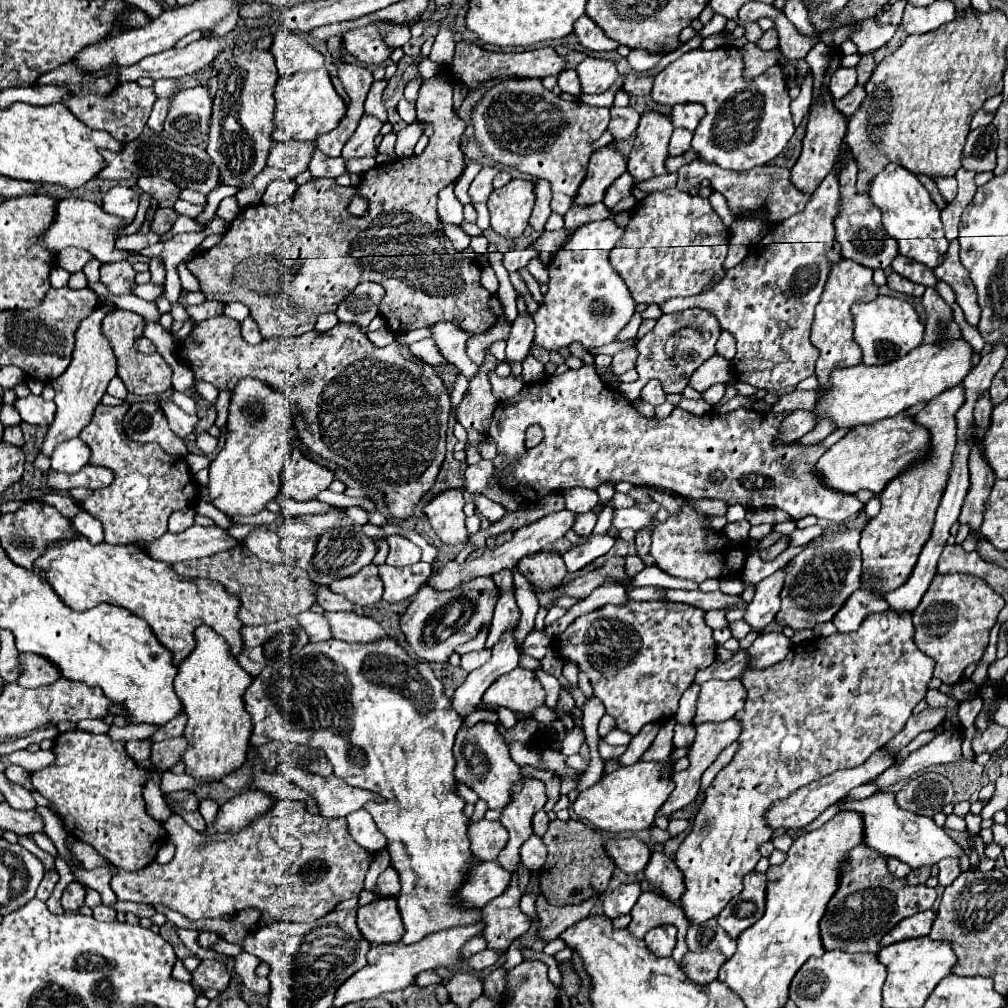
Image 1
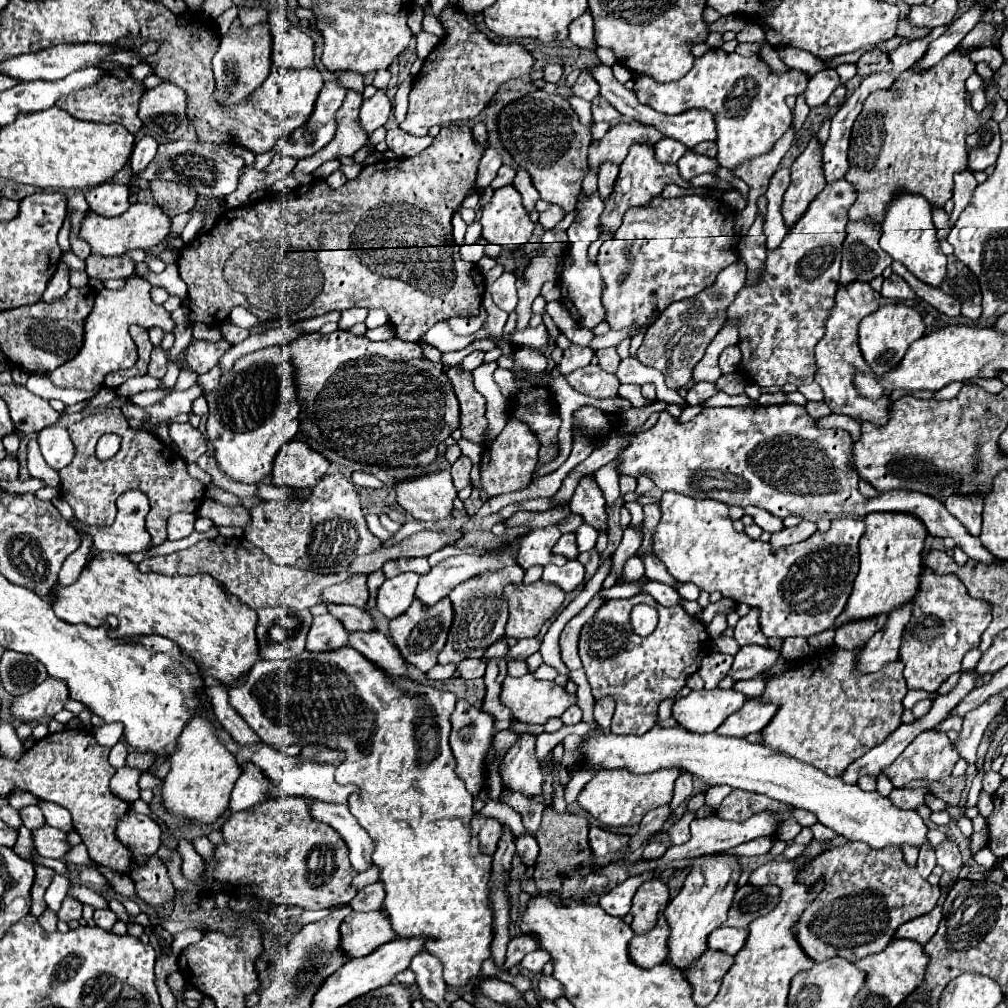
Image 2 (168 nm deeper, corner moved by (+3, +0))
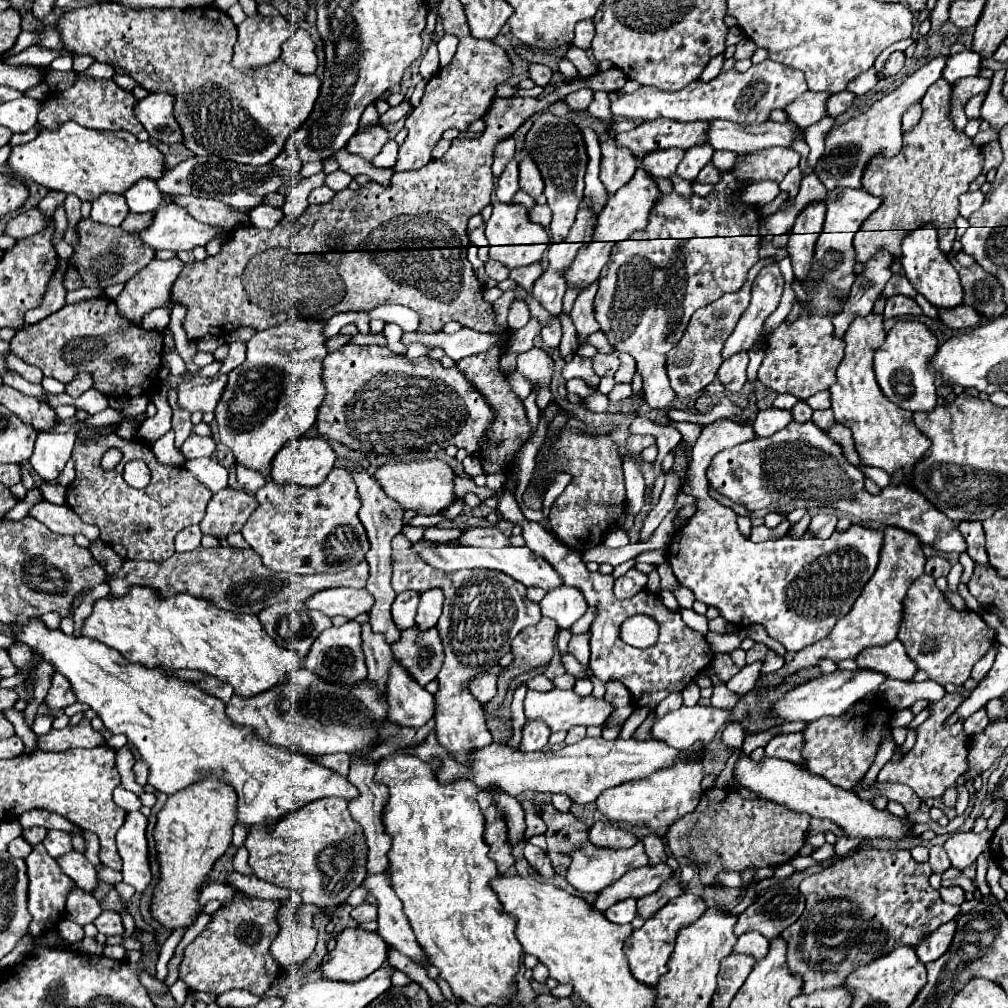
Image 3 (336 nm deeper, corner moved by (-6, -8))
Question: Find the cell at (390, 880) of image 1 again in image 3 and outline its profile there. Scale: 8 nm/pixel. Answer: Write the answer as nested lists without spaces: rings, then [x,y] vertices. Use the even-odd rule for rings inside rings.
[[[362,903],[362,905],[354,907],[350,915],[354,917],[354,921],[356,921],[356,923],[376,921],[376,917],[378,917],[378,907],[376,907],[374,903]]]

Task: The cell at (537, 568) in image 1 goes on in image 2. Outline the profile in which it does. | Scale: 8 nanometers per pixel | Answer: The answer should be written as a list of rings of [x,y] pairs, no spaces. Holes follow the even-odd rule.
[[[535,581],[533,585],[505,587],[505,595],[509,597],[509,621],[507,621],[507,637],[527,639],[537,637],[541,625],[551,619],[563,599],[565,593],[557,585],[547,585],[543,581]]]

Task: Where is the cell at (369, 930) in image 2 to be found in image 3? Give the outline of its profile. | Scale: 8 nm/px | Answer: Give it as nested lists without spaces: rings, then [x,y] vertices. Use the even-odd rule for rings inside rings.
[[[360,927],[336,935],[336,947],[322,959],[326,979],[360,981],[382,967],[388,959],[388,943],[374,931]]]

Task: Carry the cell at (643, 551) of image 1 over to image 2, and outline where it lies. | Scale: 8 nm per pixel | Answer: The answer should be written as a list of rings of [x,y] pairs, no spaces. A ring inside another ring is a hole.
[[[647,553],[643,557],[643,563],[645,563],[645,577],[651,579],[651,581],[659,581],[659,583],[665,583],[673,589],[677,589],[677,581],[673,581],[673,577],[669,575],[669,571],[665,569],[665,563],[655,557],[653,553]]]

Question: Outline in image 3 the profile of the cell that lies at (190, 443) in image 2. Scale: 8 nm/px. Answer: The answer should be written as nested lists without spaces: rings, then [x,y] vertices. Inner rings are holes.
[[[190,435],[184,445],[182,453],[186,459],[198,459],[198,457],[208,457],[214,453],[214,439],[212,437],[200,437],[200,435]]]

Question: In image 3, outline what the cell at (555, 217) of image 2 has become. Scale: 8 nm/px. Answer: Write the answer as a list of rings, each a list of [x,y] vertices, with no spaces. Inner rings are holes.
[[[536,205],[536,207],[530,211],[530,219],[532,219],[534,223],[540,223],[542,227],[548,227],[550,221],[552,221],[550,207],[548,207],[548,205]]]

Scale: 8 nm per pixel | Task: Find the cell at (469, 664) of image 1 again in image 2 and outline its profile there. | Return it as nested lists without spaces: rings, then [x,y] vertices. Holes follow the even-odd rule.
[[[467,659],[467,661],[461,661],[457,665],[463,673],[463,679],[479,679],[485,675],[485,663],[481,663],[479,659]]]

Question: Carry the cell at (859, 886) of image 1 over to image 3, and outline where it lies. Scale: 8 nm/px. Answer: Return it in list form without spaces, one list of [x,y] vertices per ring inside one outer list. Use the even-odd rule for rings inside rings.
[[[862,849],[800,883],[806,897],[802,917],[780,935],[788,943],[788,965],[802,975],[804,993],[838,987],[862,965],[888,955],[898,945],[916,945],[926,933],[954,919],[960,907],[942,901],[930,887],[930,865],[912,859],[910,851]]]

